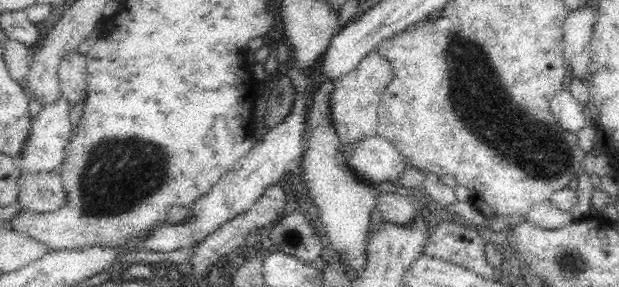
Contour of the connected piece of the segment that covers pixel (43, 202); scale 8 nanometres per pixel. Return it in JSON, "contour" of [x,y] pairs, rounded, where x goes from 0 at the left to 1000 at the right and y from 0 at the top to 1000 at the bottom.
{"contour":[[[55,599],[31,627],[32,669],[26,693],[36,725],[69,742],[97,732],[107,711],[108,672],[92,599]]]}

